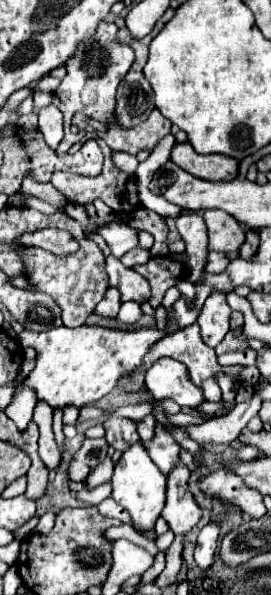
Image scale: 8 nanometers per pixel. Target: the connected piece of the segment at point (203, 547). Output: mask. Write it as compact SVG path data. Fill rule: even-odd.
M208 523L198 533L198 543L196 543L194 559L196 559L196 565L202 571L208 571L214 565L214 551L218 547L218 533L220 533L220 527L216 523Z

